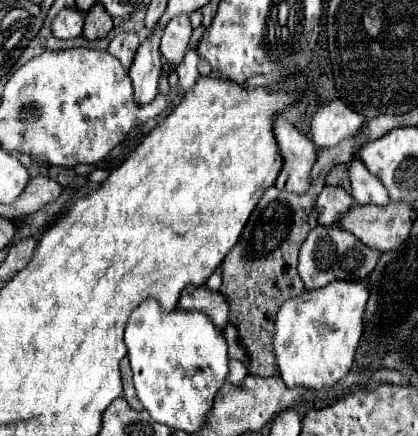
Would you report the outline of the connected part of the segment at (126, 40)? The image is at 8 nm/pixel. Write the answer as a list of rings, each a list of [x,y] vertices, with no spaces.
[[[119,33],[109,43],[107,51],[113,57],[117,57],[125,69],[129,69],[133,59],[135,59],[135,53],[137,53],[139,45],[141,45],[141,35],[139,33]]]

